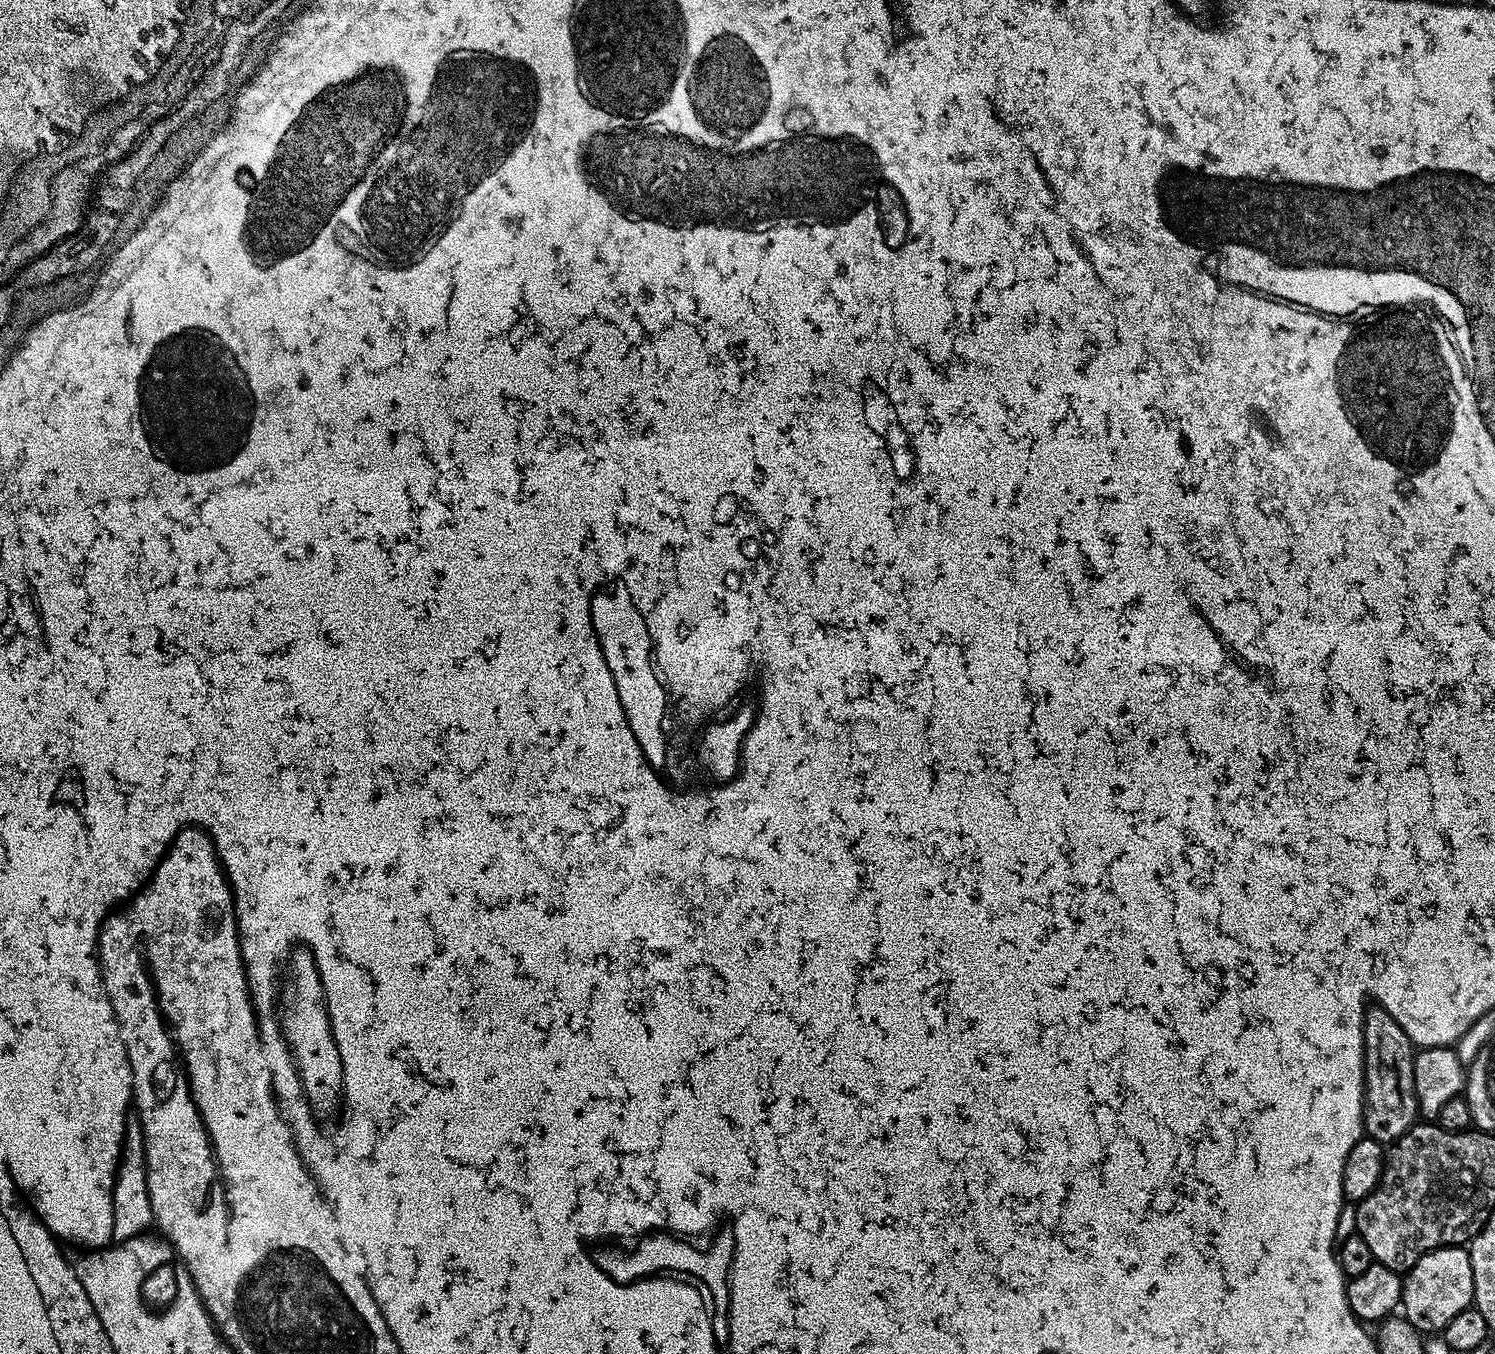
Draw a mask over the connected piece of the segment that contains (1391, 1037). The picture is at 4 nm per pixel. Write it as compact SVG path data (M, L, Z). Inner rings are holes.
M1372 1006L1364 1014L1364 1131L1371 1140L1388 1146L1417 1123L1418 1109L1414 1094L1414 1045L1412 1039L1384 1008Z

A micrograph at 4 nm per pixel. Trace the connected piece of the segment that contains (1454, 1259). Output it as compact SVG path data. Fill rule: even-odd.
M1467 1247L1435 1248L1434 1251L1426 1253L1407 1272L1403 1282L1402 1316L1421 1334L1443 1333L1450 1318L1462 1314L1462 1310L1473 1307L1472 1295L1476 1287Z

